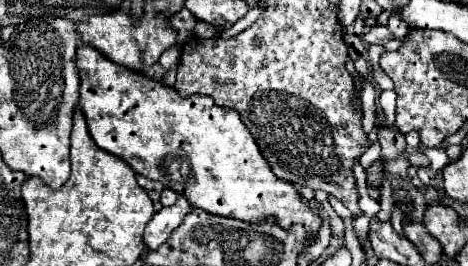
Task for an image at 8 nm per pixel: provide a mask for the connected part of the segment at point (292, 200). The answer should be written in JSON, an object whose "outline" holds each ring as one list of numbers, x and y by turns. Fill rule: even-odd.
{"outline":[[81,45,81,49,77,51,77,69,81,73,79,107,85,113,87,129,93,141,103,151,123,159,135,173,163,183,167,189,183,195,193,207,199,207,207,213,233,217,245,223,263,223,263,219,267,221,269,217,273,217,275,223,283,229,299,223,305,227,311,243,317,239,323,217,313,213,311,207,303,203,293,183,279,179,271,171,269,163,261,155,253,135,247,131,237,111,219,107,203,95,181,97,177,91,173,91,173,87,111,63,105,55,87,45]]}

